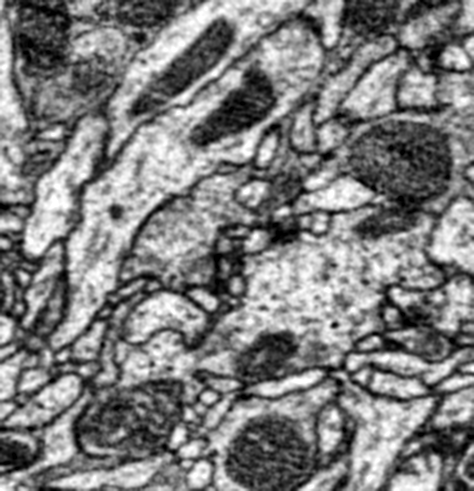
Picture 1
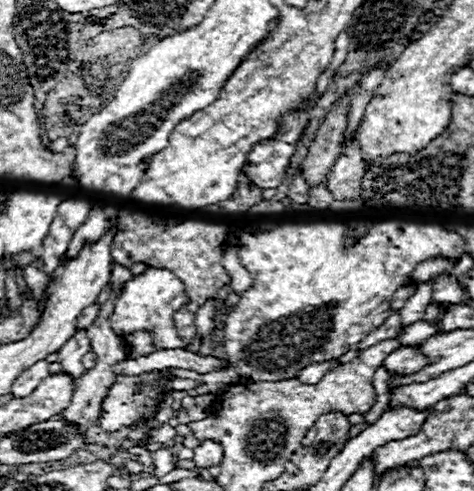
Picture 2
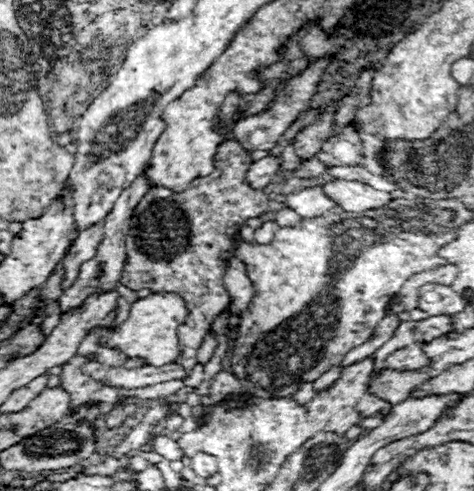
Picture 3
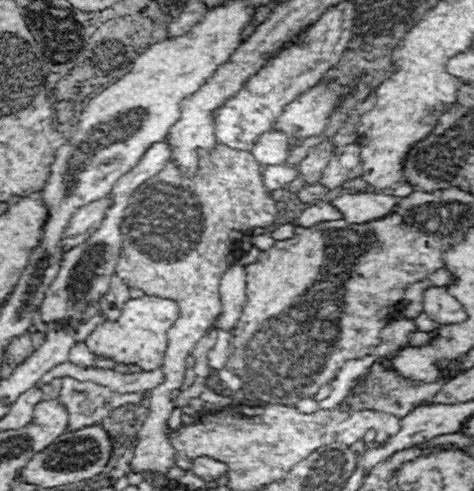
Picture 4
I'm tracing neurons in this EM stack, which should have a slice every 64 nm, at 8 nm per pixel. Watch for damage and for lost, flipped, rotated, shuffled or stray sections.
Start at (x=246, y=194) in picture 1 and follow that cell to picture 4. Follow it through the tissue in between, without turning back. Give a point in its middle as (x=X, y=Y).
(x=276, y=177)

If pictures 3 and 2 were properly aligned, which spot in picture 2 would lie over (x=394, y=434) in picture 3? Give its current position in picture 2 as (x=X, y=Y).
(x=391, y=433)

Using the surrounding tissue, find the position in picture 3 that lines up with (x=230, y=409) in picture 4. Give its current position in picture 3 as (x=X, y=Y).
(x=227, y=405)

